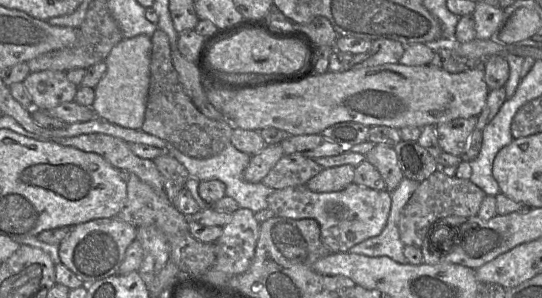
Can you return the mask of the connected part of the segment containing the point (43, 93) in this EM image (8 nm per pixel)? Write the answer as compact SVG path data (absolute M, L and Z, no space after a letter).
M62 71L30 72L22 83L31 97L33 109L39 110L74 101L78 89Z

